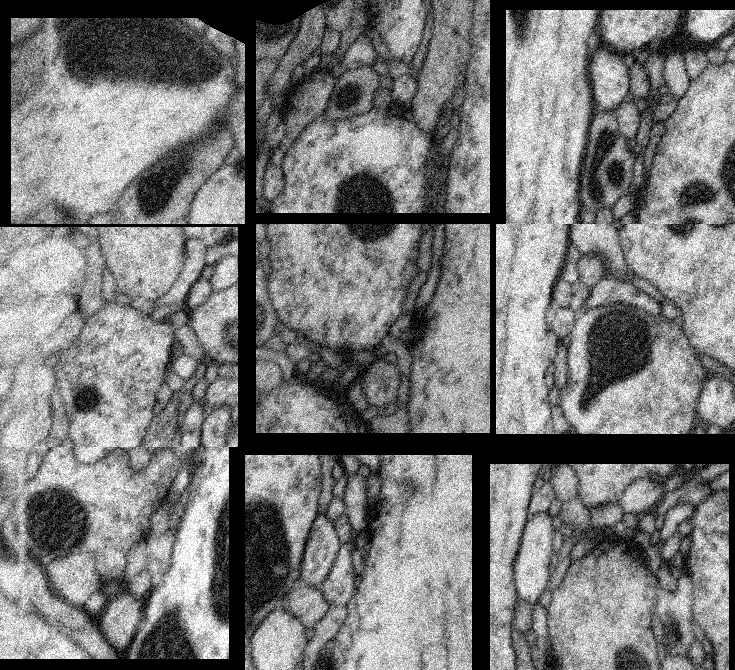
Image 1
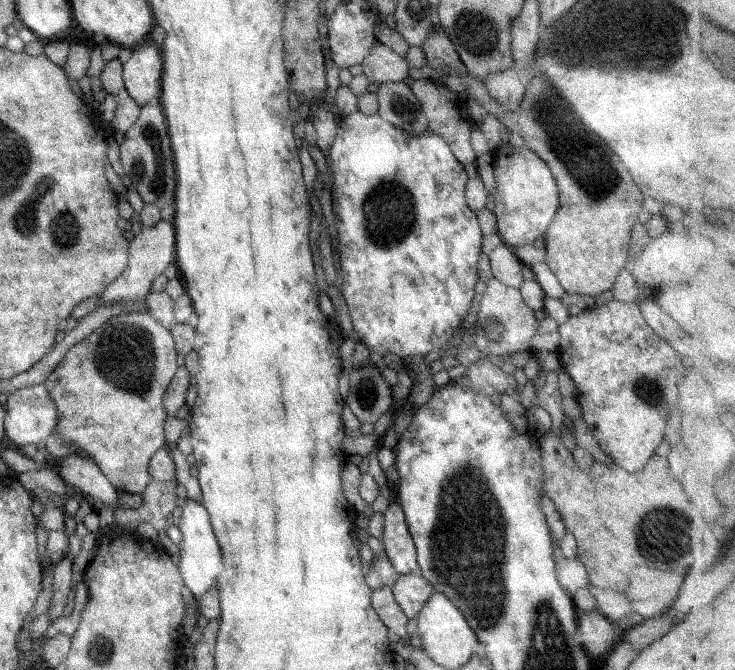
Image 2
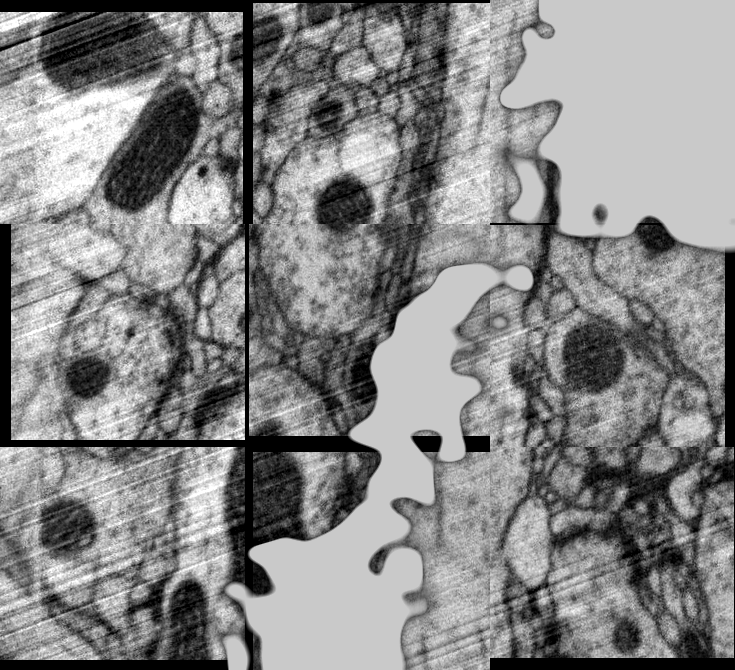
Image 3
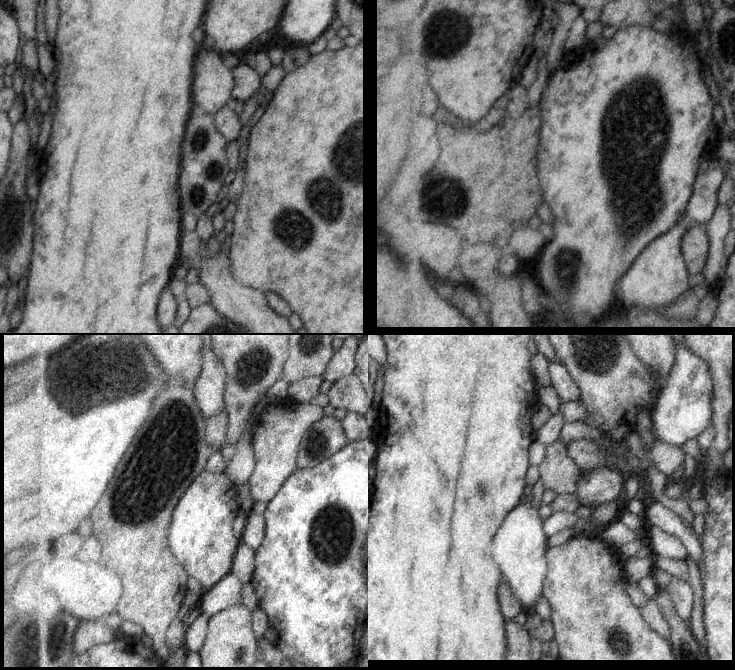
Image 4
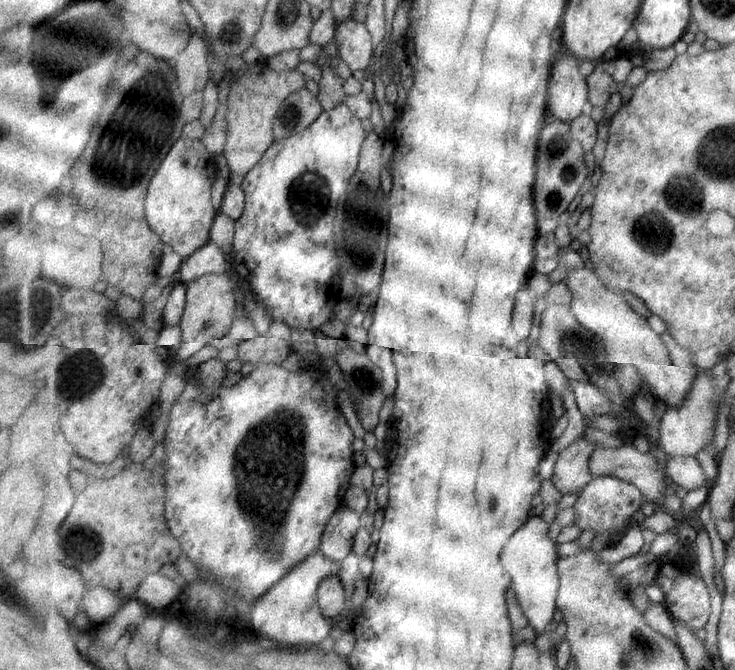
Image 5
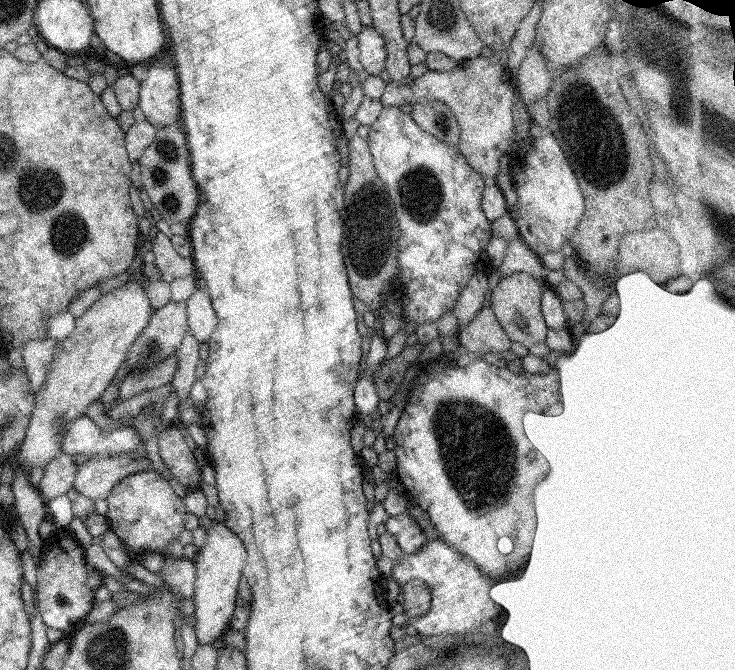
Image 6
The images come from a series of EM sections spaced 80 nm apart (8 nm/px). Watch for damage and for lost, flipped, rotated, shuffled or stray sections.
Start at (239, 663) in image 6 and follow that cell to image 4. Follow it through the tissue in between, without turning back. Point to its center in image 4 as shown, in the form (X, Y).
(520, 641)

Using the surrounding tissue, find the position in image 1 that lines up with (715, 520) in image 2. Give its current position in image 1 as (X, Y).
(3, 508)

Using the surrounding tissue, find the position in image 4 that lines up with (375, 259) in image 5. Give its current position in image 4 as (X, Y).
(15, 256)

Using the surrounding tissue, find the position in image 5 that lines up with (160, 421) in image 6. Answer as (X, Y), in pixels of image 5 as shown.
(587, 421)

